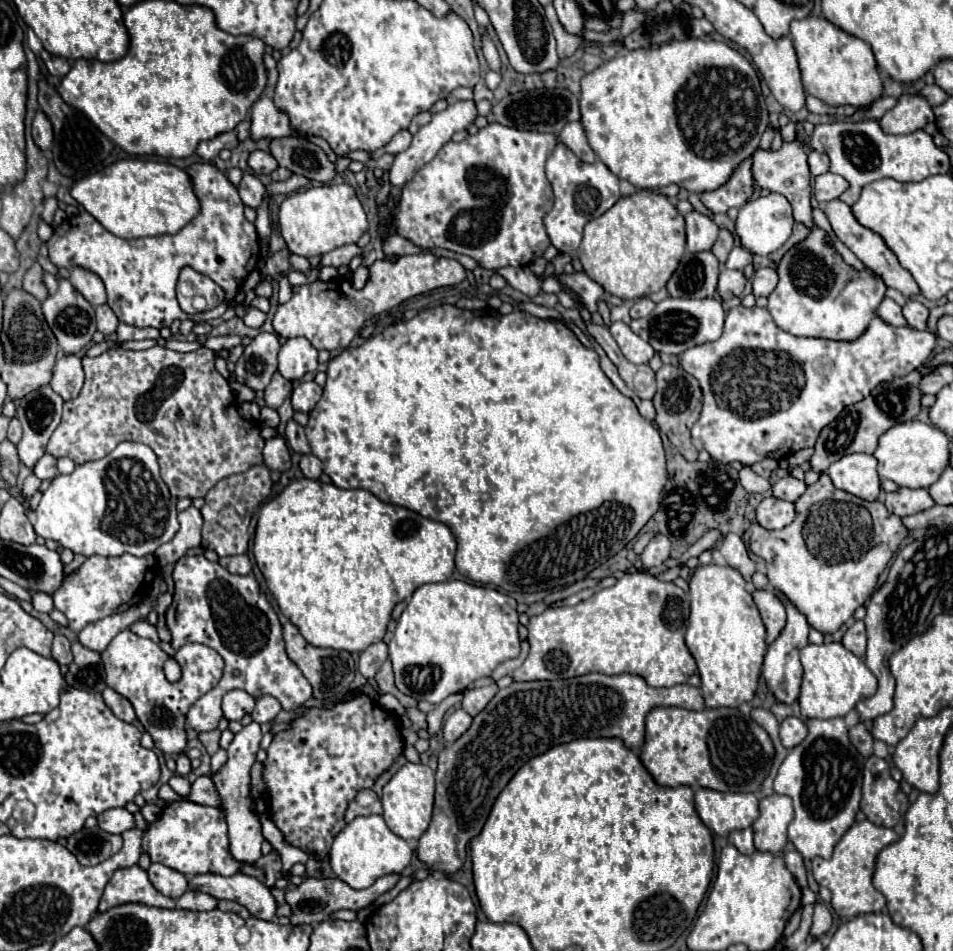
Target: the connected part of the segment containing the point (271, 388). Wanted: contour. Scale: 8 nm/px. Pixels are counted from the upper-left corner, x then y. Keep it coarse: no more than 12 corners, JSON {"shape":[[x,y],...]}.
{"shape":[[274,373],[264,401],[278,409],[290,395],[292,381]]}

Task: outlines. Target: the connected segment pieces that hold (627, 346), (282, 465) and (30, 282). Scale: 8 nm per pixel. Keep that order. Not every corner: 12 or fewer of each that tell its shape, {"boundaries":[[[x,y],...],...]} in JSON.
{"boundaries":[[[622,321],[610,325],[622,355],[634,365],[656,351]],[[282,435],[266,441],[268,469],[290,469],[290,451]],[[38,263],[26,271],[24,289],[40,301],[48,297]]]}

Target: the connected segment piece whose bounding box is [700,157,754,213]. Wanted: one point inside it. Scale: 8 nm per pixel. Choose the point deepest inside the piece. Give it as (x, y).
(738, 189)

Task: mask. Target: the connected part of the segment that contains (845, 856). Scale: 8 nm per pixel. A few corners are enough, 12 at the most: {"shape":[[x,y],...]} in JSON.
{"shape":[[854,823],[830,859],[812,859],[840,917],[880,913],[872,885],[880,849],[900,837]]}

